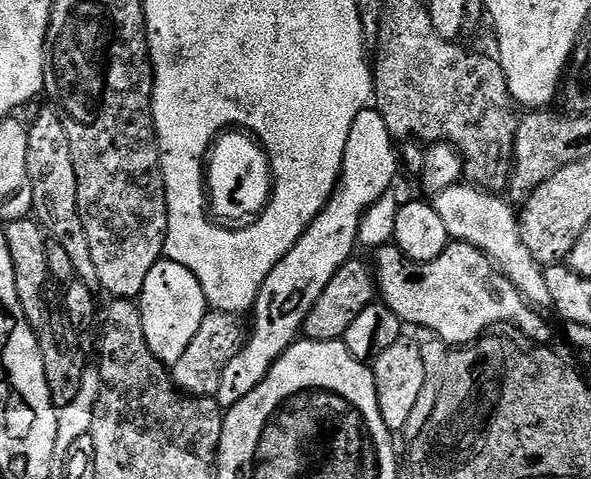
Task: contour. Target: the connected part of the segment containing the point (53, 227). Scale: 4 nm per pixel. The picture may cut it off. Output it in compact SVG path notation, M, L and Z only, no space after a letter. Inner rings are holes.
M44 107L36 121L28 127L28 175L32 181L33 214L47 234L58 241L69 253L76 277L84 282L92 293L101 292L98 271L90 256L89 240L77 211L77 175L74 171L73 152L64 122L55 108Z

